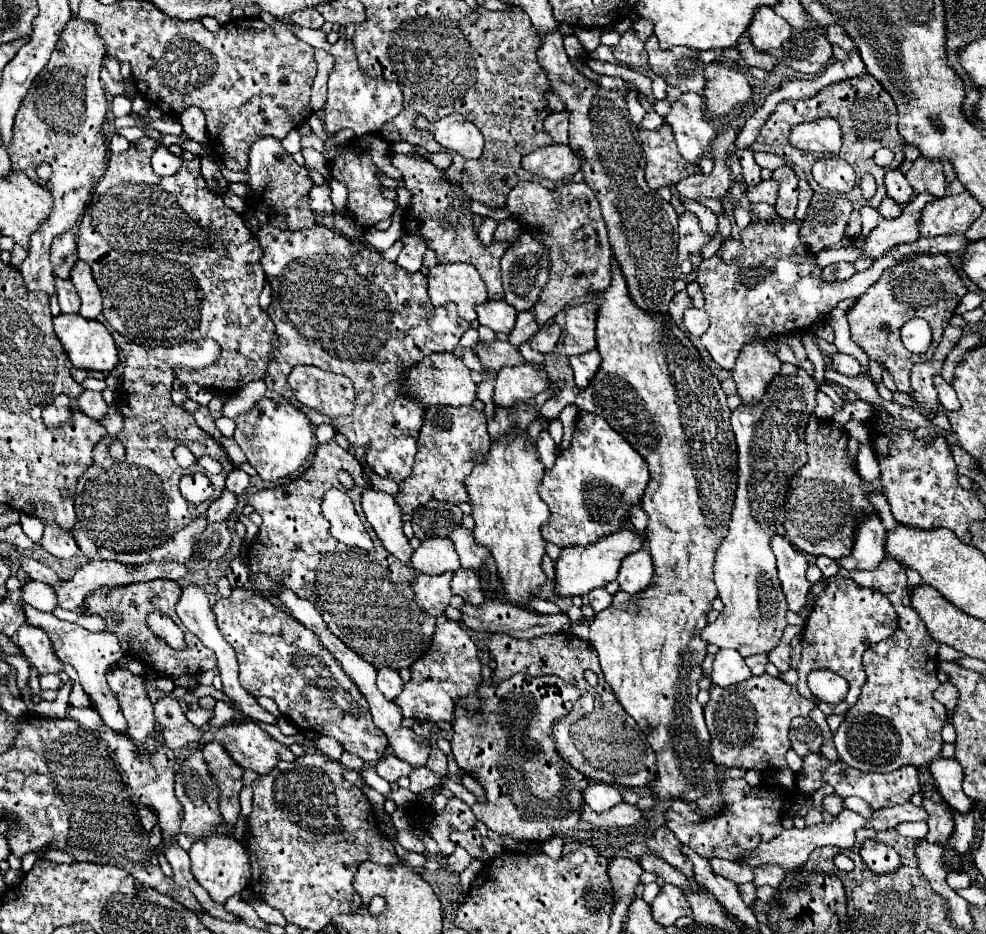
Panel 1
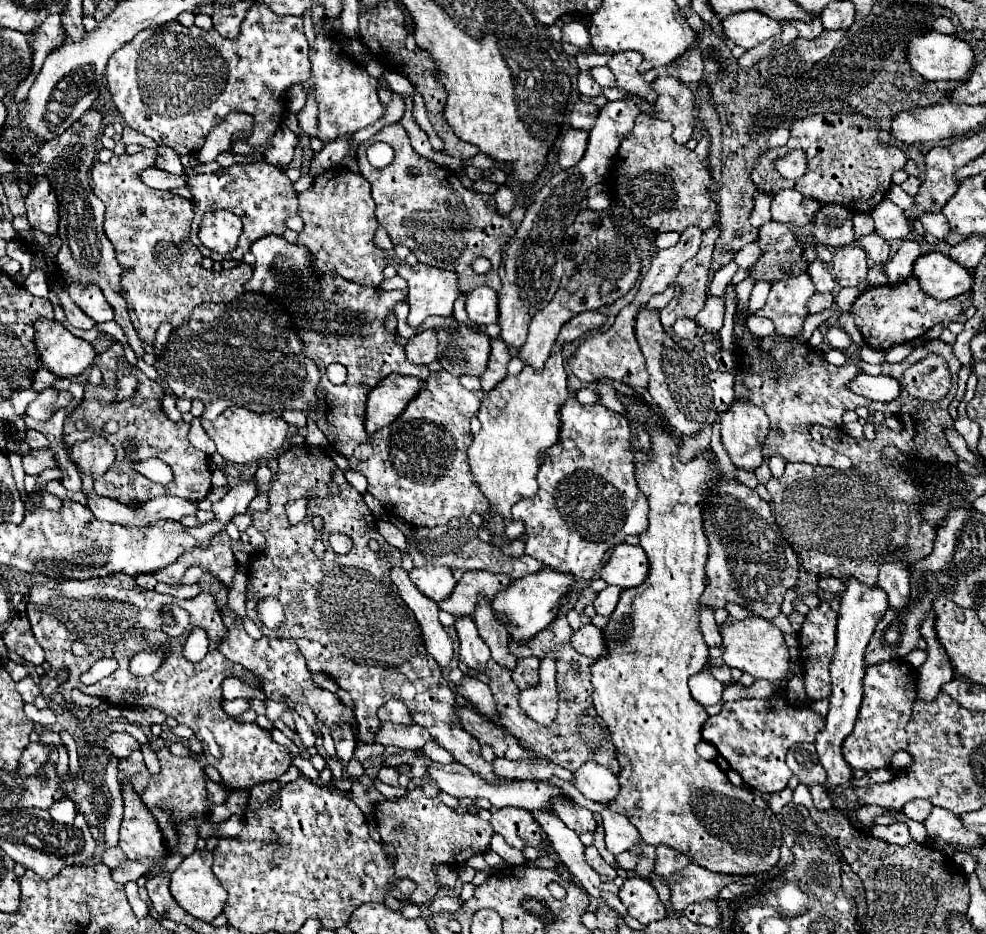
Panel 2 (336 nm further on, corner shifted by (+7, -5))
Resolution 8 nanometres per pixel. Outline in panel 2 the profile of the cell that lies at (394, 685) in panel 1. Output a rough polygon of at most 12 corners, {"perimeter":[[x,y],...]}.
{"perimeter":[[385,702],[379,720],[411,724],[411,714],[403,702]]}

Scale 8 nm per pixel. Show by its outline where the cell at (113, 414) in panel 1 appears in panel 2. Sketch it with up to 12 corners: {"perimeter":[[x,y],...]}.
{"perimeter":[[31,450],[23,456],[27,474],[57,468],[55,450]]}

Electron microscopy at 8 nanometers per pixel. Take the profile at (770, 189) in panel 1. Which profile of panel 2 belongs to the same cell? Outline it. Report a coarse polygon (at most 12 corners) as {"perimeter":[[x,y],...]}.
{"perimeter":[[781,190],[771,200],[777,222],[805,226],[819,202],[797,190]]}

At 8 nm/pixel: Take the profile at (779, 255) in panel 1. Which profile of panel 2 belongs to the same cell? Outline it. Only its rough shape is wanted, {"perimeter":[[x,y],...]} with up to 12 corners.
{"perimeter":[[809,274],[775,282],[757,312],[781,336],[801,336],[817,294]]}

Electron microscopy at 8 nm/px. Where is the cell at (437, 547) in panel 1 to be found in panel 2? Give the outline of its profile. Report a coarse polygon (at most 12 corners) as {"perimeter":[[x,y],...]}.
{"perimeter":[[447,566],[413,568],[411,582],[431,600],[455,588]]}

